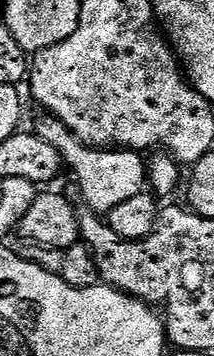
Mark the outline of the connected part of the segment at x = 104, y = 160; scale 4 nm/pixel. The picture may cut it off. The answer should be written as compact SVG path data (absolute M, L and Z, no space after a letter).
M42 112L32 126L33 131L40 139L53 144L60 152L63 163L74 171L78 182L80 194L91 213L106 216L123 201L130 200L145 191L148 184L148 164L143 155L137 151L124 148L101 148L86 145L78 140L76 134L68 128L53 114Z

